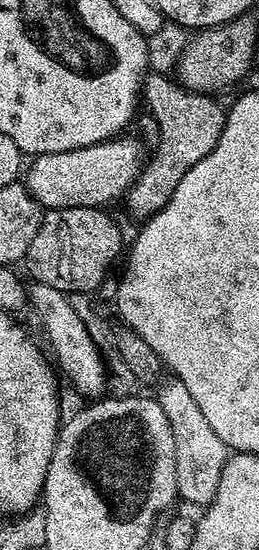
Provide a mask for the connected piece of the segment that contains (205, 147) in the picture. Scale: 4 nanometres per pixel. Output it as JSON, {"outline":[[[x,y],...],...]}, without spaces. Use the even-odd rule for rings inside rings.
{"outline":[[[151,72],[144,77],[141,102],[142,105],[147,105],[147,110],[159,129],[159,143],[155,146],[155,155],[152,158],[150,155],[138,180],[125,195],[127,210],[133,217],[146,220],[161,212],[161,208],[169,204],[177,184],[181,184],[181,176],[185,176],[185,172],[189,172],[189,168],[193,168],[197,160],[205,160],[205,156],[209,156],[209,152],[217,148],[217,140],[221,140],[227,119],[227,110],[219,100],[210,94],[184,89],[174,77],[166,73]]]}

